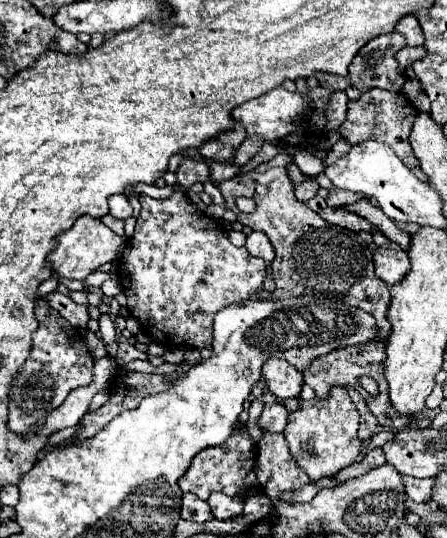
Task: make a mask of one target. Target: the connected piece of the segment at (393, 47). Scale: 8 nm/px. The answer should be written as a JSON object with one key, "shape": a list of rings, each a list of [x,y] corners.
{"shape":[[[391,32],[391,34],[383,34],[373,38],[371,42],[367,42],[355,56],[355,60],[349,66],[349,74],[345,78],[341,76],[333,76],[333,74],[325,74],[319,72],[317,80],[319,86],[323,86],[329,92],[335,90],[345,90],[345,88],[357,88],[361,92],[371,90],[371,88],[383,88],[383,90],[391,90],[391,92],[401,92],[407,76],[405,70],[399,66],[399,62],[395,60],[395,54],[405,46],[405,36],[401,36],[399,32]]]}

